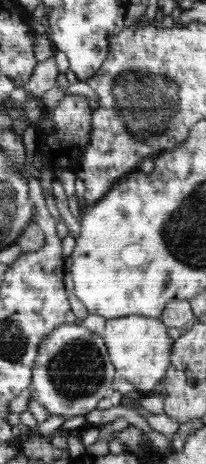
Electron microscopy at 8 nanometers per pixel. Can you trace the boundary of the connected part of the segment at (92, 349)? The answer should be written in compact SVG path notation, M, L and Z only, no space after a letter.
M81 322L65 323L41 342L27 392L51 415L71 418L96 410L99 401L110 396L117 376L104 339L90 332Z

